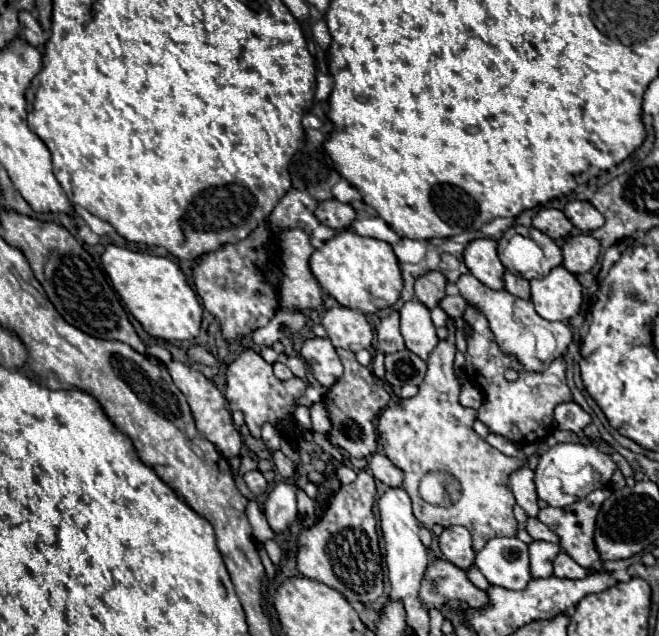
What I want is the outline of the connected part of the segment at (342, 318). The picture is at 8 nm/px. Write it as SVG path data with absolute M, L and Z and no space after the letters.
M331 308L323 316L321 324L325 326L329 340L335 348L345 348L351 352L369 350L375 340L375 332L367 318L351 308Z

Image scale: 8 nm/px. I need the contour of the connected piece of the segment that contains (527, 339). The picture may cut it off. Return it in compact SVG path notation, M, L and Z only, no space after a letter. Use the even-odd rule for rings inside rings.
M471 274L461 276L459 282L457 282L457 286L459 286L459 290L461 290L461 296L463 296L469 304L475 304L475 306L487 316L487 320L489 320L489 324L491 324L491 330L493 330L493 334L495 334L495 340L497 340L499 348L501 348L503 352L507 352L507 354L515 354L515 356L523 362L523 366L525 366L527 370L541 372L541 370L545 370L555 358L559 358L559 356L563 356L563 354L567 352L567 348L569 348L569 344L571 344L571 340L573 340L571 328L569 328L565 322L549 322L549 320L539 318L539 314L535 314L535 310L533 310L533 302L515 298L513 294L509 294L509 292L505 292L505 290L495 292L495 290L483 286L483 284L481 284L477 278L473 278ZM537 326L547 328L547 330L553 334L555 342L557 342L555 352L549 354L549 356L539 356L539 354L537 354L539 346L537 346L537 336L533 334L533 330L535 330Z

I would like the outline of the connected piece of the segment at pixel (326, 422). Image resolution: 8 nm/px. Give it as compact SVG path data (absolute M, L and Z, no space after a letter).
M317 402L311 406L311 424L315 432L323 432L327 434L331 430L331 420L329 420L329 412L325 408L323 402Z

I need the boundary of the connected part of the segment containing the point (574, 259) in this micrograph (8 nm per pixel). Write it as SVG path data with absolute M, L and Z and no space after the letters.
M577 234L577 236L569 236L561 250L563 250L565 270L579 276L595 266L601 250L601 242L591 234Z

